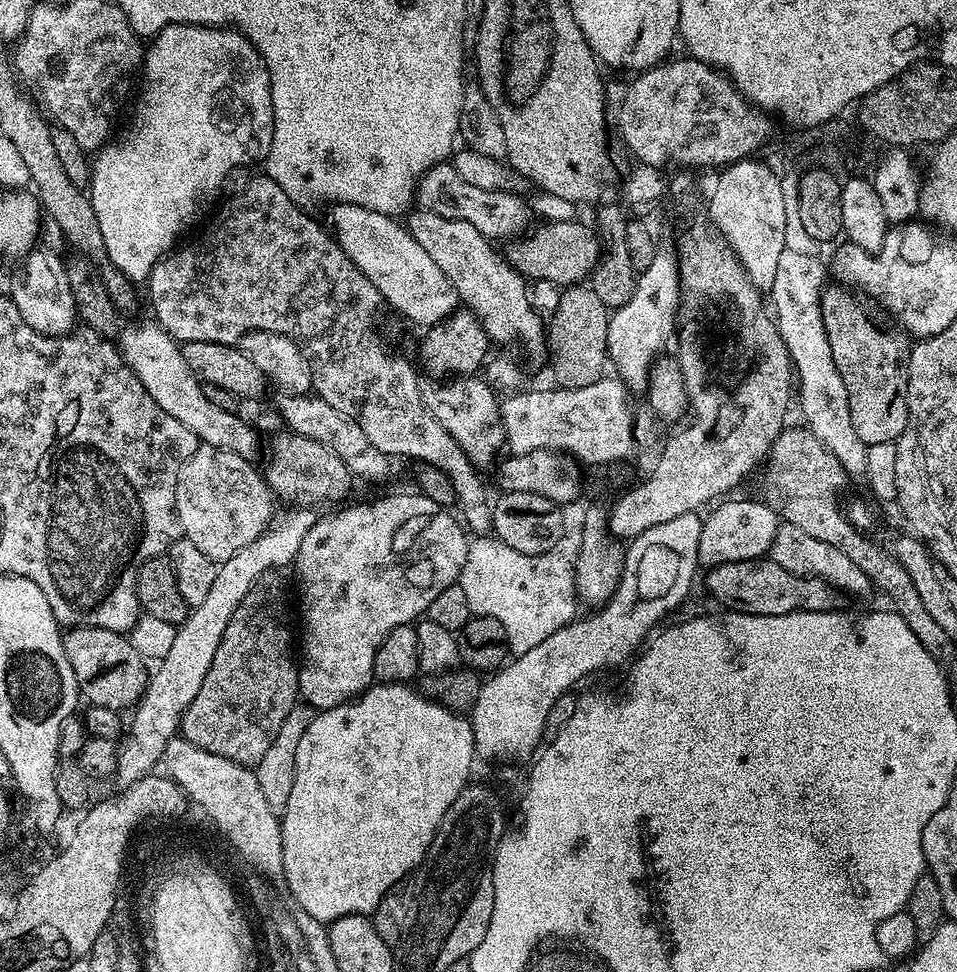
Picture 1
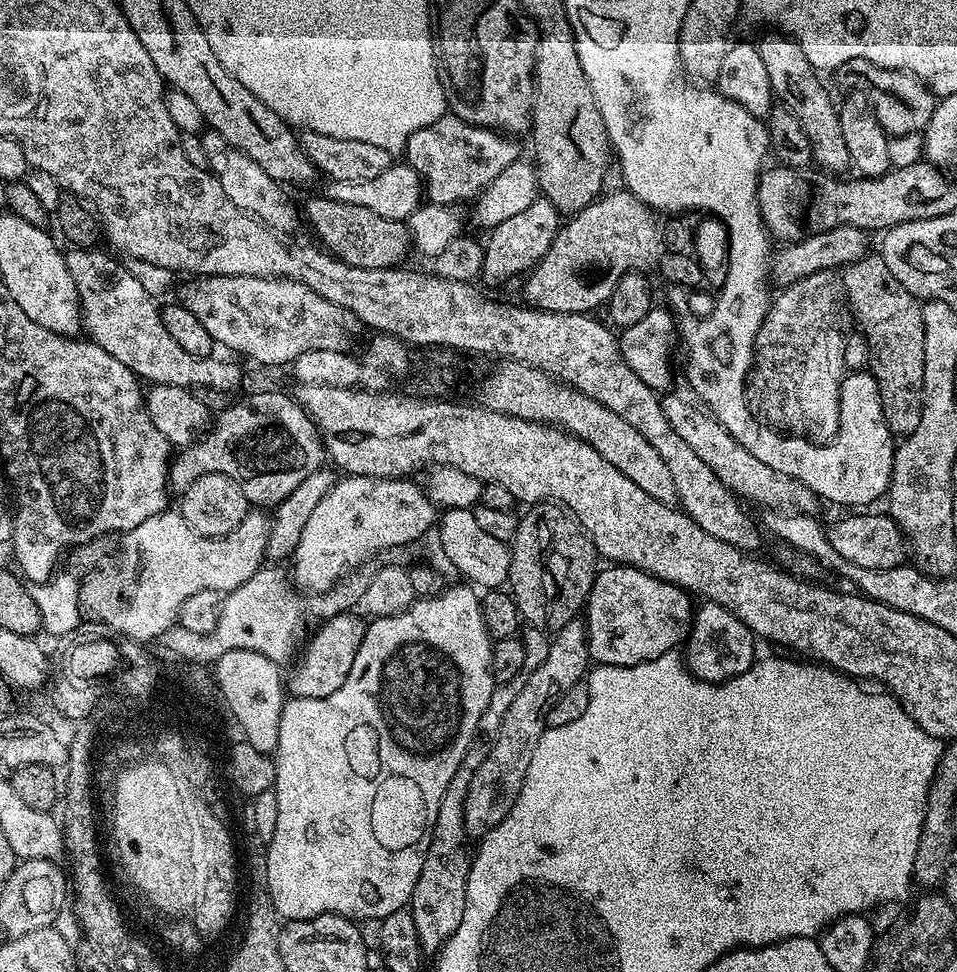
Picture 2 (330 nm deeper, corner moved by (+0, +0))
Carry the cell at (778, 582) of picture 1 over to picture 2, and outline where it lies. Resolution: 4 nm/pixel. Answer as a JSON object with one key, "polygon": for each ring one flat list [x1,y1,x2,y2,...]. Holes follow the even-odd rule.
{"polygon":[[626,564,604,567,597,571,588,595,588,603,582,612,584,631,588,634,588,655,596,664,638,666,679,649,679,644,681,647,687,641,694,615,693,597,689,593,640,568,633,568]]}

